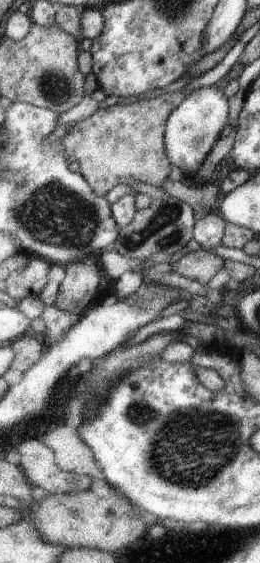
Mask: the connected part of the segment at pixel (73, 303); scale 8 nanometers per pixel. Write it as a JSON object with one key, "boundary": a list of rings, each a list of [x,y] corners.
{"boundary":[[[83,262],[66,264],[66,275],[60,284],[55,306],[63,311],[81,313],[99,296],[103,287],[110,289],[111,281],[100,265]]]}

